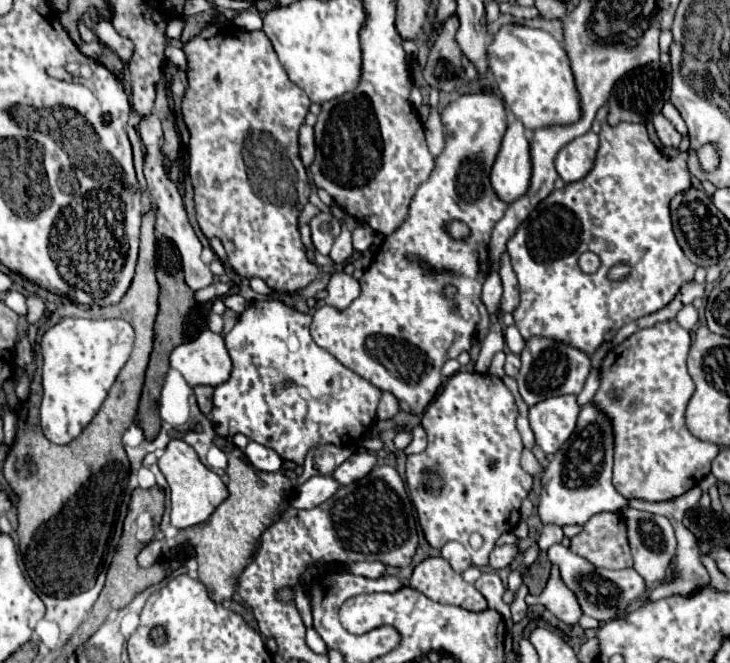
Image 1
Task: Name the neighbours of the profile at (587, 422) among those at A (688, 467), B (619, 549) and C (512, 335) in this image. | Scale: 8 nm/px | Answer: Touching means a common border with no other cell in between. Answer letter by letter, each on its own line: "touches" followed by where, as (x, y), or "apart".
A: touches (613, 449)
B: touches (599, 513)
C: apart

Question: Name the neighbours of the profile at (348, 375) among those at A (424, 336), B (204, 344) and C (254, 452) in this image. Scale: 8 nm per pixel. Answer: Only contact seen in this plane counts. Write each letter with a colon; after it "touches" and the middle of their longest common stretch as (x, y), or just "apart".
A: touches (338, 358)
B: touches (231, 362)
C: touches (268, 447)

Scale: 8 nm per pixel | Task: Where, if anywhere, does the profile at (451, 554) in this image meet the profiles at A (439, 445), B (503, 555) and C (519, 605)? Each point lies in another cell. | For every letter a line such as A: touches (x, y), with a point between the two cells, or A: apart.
A: touches (460, 545)
B: apart
C: apart

